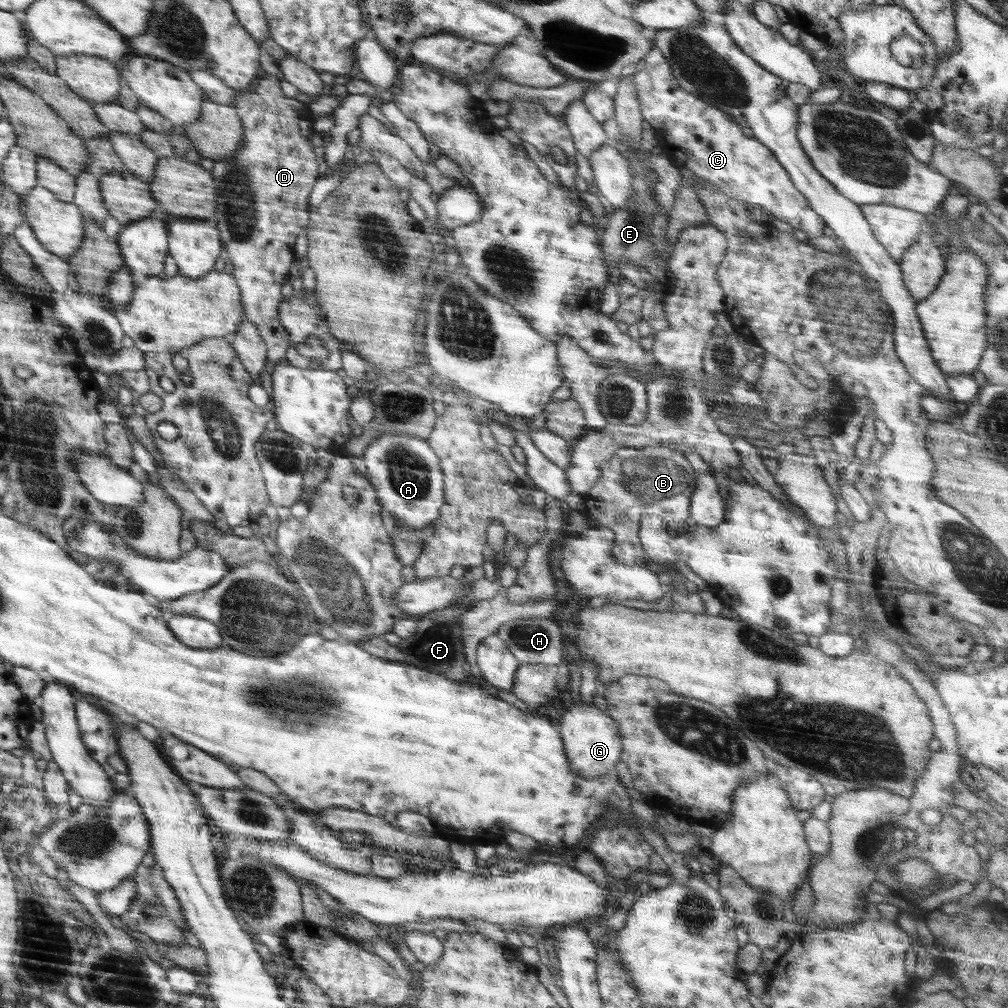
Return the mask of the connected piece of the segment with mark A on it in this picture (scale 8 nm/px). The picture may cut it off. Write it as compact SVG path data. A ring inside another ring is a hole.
M388 432L386 436L372 438L361 456L366 465L366 477L376 491L383 510L387 510L398 526L422 532L441 515L444 504L445 478L440 458L427 440L412 434Z

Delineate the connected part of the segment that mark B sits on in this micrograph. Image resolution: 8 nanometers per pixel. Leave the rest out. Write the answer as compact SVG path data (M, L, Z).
M671 445L618 448L612 458L600 464L600 476L589 492L582 495L583 505L578 512L594 523L594 529L607 527L615 533L613 558L616 563L648 567L646 560L650 558L643 552L638 537L642 515L661 515L670 530L679 522L686 524L696 476L698 473L685 454Z

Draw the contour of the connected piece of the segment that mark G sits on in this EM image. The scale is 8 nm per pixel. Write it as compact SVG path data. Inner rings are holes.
M578 700L562 714L557 727L564 744L566 760L580 778L604 776L620 765L623 748L618 734L618 722L607 711L600 710L593 703Z

